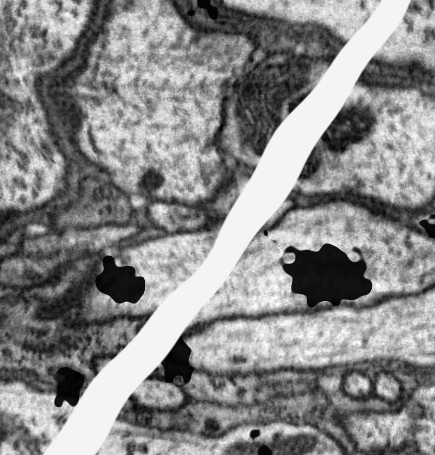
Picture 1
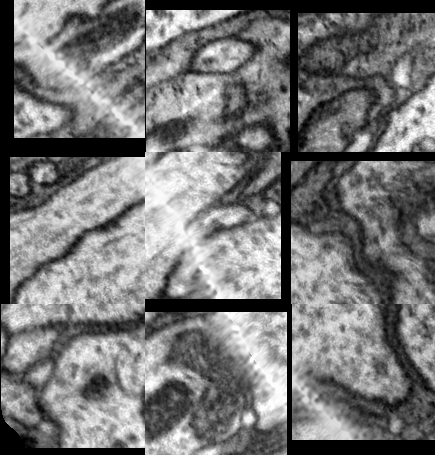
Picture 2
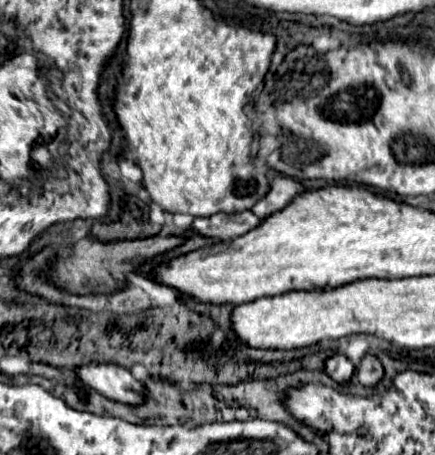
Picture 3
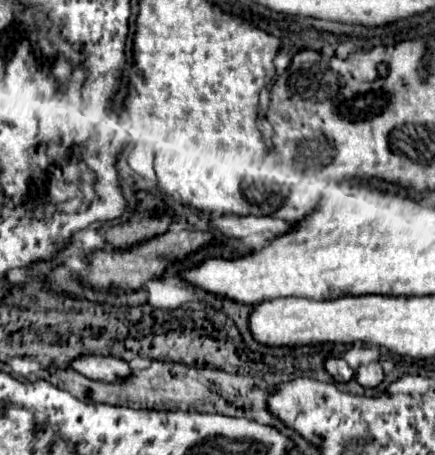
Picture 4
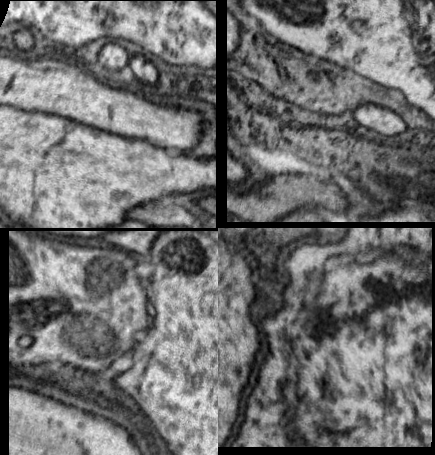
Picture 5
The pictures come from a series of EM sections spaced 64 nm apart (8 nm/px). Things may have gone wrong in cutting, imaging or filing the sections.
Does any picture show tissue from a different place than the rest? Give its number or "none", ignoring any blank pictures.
none

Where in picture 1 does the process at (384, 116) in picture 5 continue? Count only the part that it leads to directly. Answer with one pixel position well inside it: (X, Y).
(152, 394)

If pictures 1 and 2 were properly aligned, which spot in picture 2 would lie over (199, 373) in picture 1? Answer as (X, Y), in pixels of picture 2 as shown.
(177, 100)

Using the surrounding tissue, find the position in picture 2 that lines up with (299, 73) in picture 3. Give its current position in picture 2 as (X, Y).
(215, 420)

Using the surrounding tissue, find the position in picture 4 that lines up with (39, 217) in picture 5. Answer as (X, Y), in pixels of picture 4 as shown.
(380, 191)

